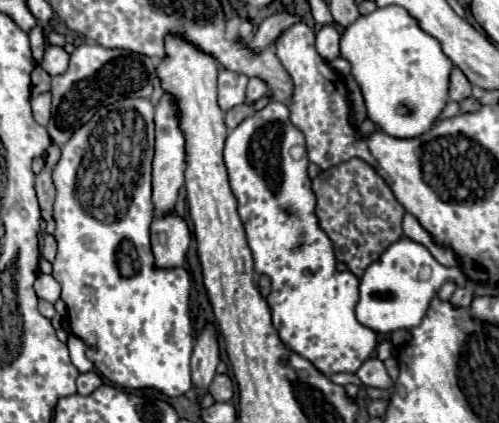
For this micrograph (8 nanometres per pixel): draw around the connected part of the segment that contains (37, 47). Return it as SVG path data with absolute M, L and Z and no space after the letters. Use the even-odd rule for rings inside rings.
M37 22L35 27L29 33L32 57L34 62L39 65L42 61L44 50L45 50L45 40L43 36L43 26Z

